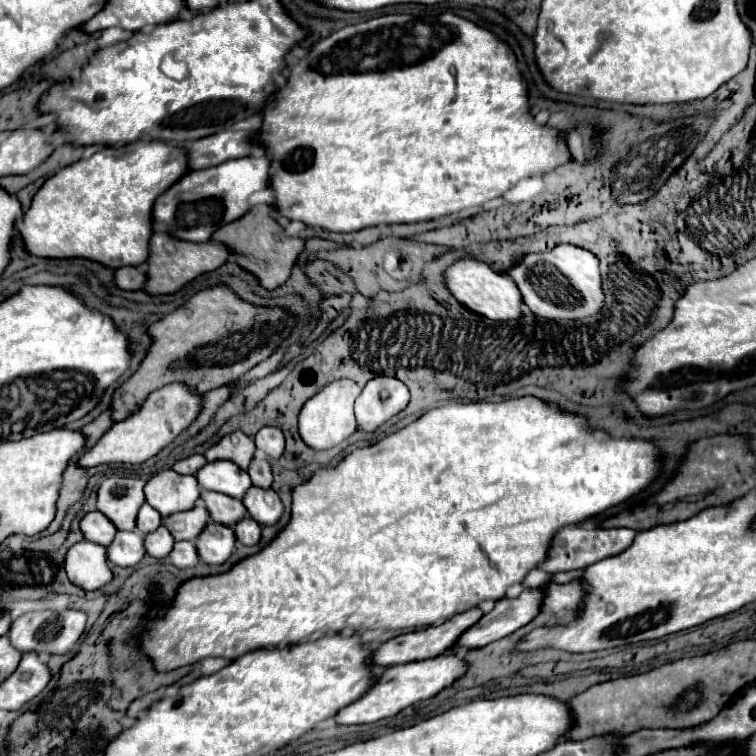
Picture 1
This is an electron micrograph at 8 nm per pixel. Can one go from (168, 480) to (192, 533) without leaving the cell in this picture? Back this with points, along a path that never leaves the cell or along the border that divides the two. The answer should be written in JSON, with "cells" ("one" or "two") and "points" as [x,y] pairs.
{"cells":"two","points":[[163,519],[178,512],[191,510],[196,505],[196,502],[201,499]]}

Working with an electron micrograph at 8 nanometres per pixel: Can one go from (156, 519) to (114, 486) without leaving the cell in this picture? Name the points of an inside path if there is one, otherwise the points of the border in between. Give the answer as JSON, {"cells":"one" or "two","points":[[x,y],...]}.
{"cells":"two","points":[[137,531],[136,520],[138,517],[138,512],[140,511],[140,508],[142,508],[142,506],[146,503]]}

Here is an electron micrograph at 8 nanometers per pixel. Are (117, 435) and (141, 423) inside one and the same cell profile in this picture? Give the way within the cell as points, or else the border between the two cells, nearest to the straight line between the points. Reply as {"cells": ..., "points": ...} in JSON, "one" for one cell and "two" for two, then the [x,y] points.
{"cells":"one","points":[[132,435]]}

